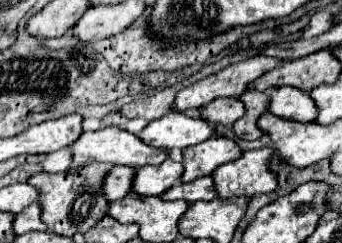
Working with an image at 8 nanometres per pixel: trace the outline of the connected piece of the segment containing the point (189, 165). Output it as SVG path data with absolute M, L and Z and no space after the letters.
M209 138L207 142L189 146L183 150L183 176L181 182L191 182L201 176L209 176L217 166L233 162L241 156L235 140Z

